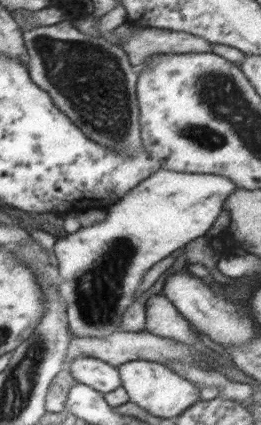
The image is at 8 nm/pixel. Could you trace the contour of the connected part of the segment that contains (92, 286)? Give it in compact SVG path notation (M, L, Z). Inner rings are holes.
M161 168L151 174L149 178L142 180L134 189L131 189L125 196L122 196L115 204L109 206L105 220L101 220L92 226L81 227L72 234L65 233L63 236L56 238L53 254L55 254L57 258L59 274L63 274L63 282L59 284L59 294L61 294L61 298L63 298L65 304L67 304L68 328L71 333L73 333L72 337L81 339L103 338L120 331L123 313L129 306L133 306L133 302L137 300L138 296L135 294L137 294L137 290L139 290L139 286L141 286L142 278L149 268L159 261L162 261L166 256L175 252L175 250L179 250L179 248L185 246L188 242L199 238L201 235L208 234L209 228L211 228L217 216L221 214L226 198L236 189L236 184L222 174L191 174L190 172L179 172Z

